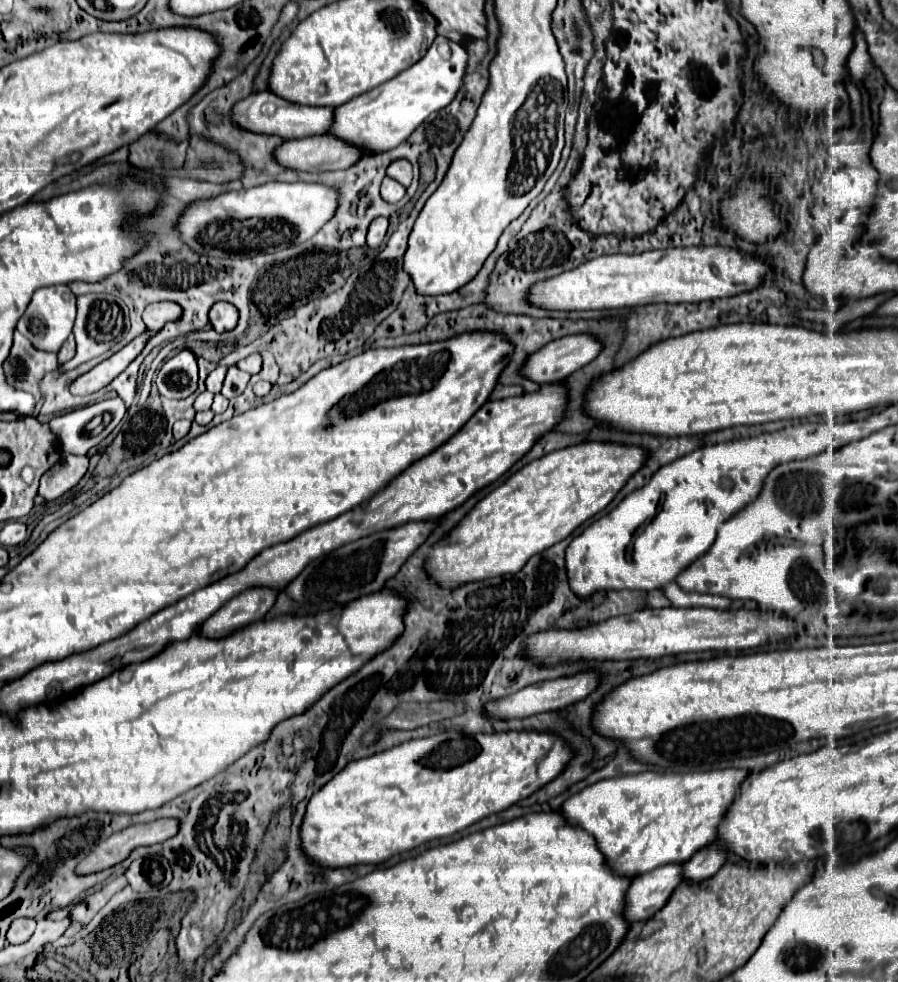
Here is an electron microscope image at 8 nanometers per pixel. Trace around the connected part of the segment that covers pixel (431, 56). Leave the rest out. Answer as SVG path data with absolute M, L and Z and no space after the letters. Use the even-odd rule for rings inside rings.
M438 36L428 54L416 66L410 66L408 70L404 70L404 74L398 74L396 78L380 84L368 94L362 94L360 98L352 98L352 102L346 102L344 106L338 106L334 110L328 134L344 138L348 144L358 146L364 154L378 154L396 148L432 112L442 110L452 102L458 88L462 86L466 62L468 54L458 42Z

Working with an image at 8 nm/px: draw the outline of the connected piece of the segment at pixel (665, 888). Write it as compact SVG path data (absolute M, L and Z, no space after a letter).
M668 864L632 878L626 890L624 918L628 922L652 918L652 914L656 914L666 904L672 890L682 882L680 874L682 874L680 864L674 866Z

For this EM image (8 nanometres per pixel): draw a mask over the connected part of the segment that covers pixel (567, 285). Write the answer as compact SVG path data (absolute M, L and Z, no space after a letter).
M690 246L690 248L666 248L666 250L652 250L642 254L612 254L600 256L594 260L584 262L582 266L568 270L564 274L552 276L548 280L536 282L528 294L528 304L544 310L604 310L604 308L624 308L624 306L646 306L646 304L660 304L658 300L666 300L668 304L678 302L704 302L714 298L736 296L740 292L748 292L756 288L762 278L768 274L764 262L742 254L732 248L722 246Z

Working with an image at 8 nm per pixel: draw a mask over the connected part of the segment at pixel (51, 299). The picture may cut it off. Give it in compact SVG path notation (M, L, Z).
M58 284L50 288L38 288L28 304L26 312L18 320L18 330L38 348L46 352L58 352L64 340L70 336L76 318L76 296L72 294L70 286Z

